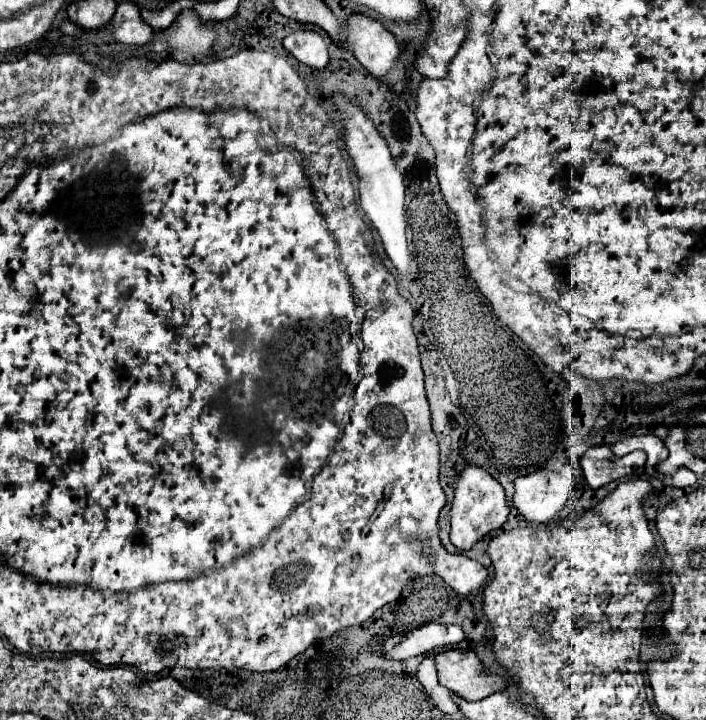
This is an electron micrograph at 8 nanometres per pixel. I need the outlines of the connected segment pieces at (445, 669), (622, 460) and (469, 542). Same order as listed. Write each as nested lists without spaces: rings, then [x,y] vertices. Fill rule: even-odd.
[[[448,649],[434,657],[440,685],[456,691],[466,701],[484,699],[496,691],[504,691],[506,683],[498,675],[488,675],[480,659],[472,651]]]
[[[608,445],[592,447],[582,455],[584,477],[592,489],[608,485],[610,481],[622,479],[634,471],[640,473],[644,465],[646,465],[644,451],[632,451],[630,455],[616,457]]]
[[[466,465],[454,485],[454,501],[452,501],[452,509],[450,509],[452,545],[458,551],[468,551],[486,533],[490,533],[492,529],[500,529],[506,523],[508,515],[510,515],[510,507],[508,507],[502,485],[482,467]]]

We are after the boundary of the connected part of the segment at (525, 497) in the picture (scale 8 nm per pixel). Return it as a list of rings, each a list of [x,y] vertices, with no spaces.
[[[550,469],[520,475],[514,485],[514,507],[534,523],[550,523],[556,519],[572,491],[572,479]]]

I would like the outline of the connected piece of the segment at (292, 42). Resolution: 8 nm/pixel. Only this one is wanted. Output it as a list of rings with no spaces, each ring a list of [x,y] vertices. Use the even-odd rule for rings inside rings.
[[[298,29],[284,39],[284,47],[304,65],[314,69],[324,69],[328,65],[328,45],[316,31]]]

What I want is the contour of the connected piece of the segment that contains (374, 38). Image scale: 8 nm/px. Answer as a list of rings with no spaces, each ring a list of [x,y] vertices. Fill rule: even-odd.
[[[352,13],[346,19],[346,33],[348,47],[374,77],[382,77],[392,69],[400,49],[396,37],[380,21]]]

